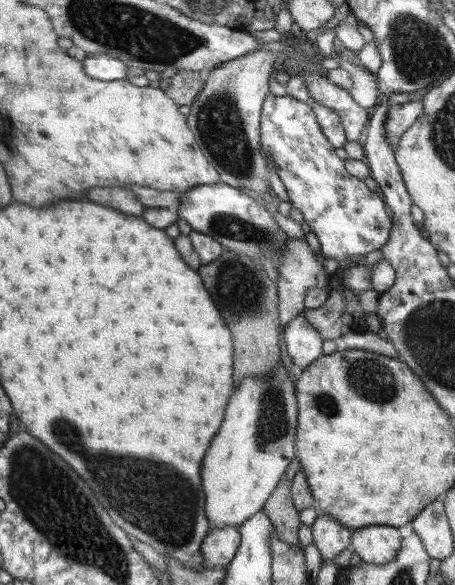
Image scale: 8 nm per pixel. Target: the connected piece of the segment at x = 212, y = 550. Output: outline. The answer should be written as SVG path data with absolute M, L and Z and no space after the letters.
M238 525L213 527L202 543L205 568L226 567L241 546L241 534Z

